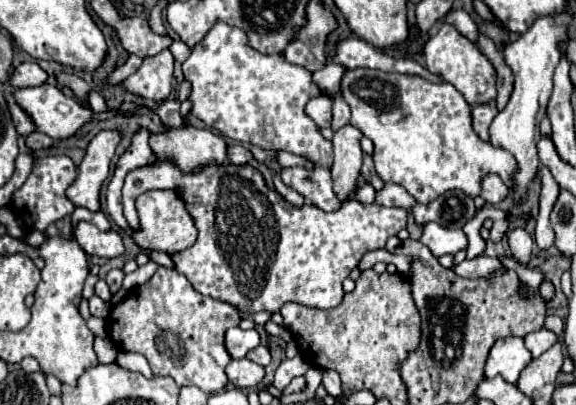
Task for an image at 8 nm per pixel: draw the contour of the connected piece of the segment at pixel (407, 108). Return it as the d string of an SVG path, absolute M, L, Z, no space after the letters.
M349 69L341 83L341 95L351 107L351 125L373 141L373 161L377 175L387 183L397 183L409 191L417 203L431 203L439 195L459 189L469 197L481 193L485 175L495 173L509 189L515 189L517 163L509 151L481 141L471 127L471 107L451 83L429 83L417 75L383 73L373 69Z

